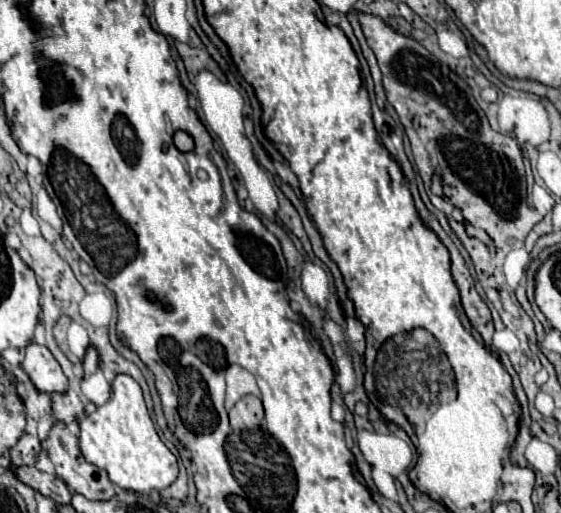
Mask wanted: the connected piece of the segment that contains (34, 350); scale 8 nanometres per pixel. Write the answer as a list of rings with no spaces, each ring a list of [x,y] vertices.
[[[32,342],[26,348],[26,358],[24,358],[22,368],[30,376],[30,380],[38,392],[64,394],[64,390],[68,388],[68,380],[62,374],[60,364],[54,360],[54,356],[50,354],[50,350],[46,346]]]

